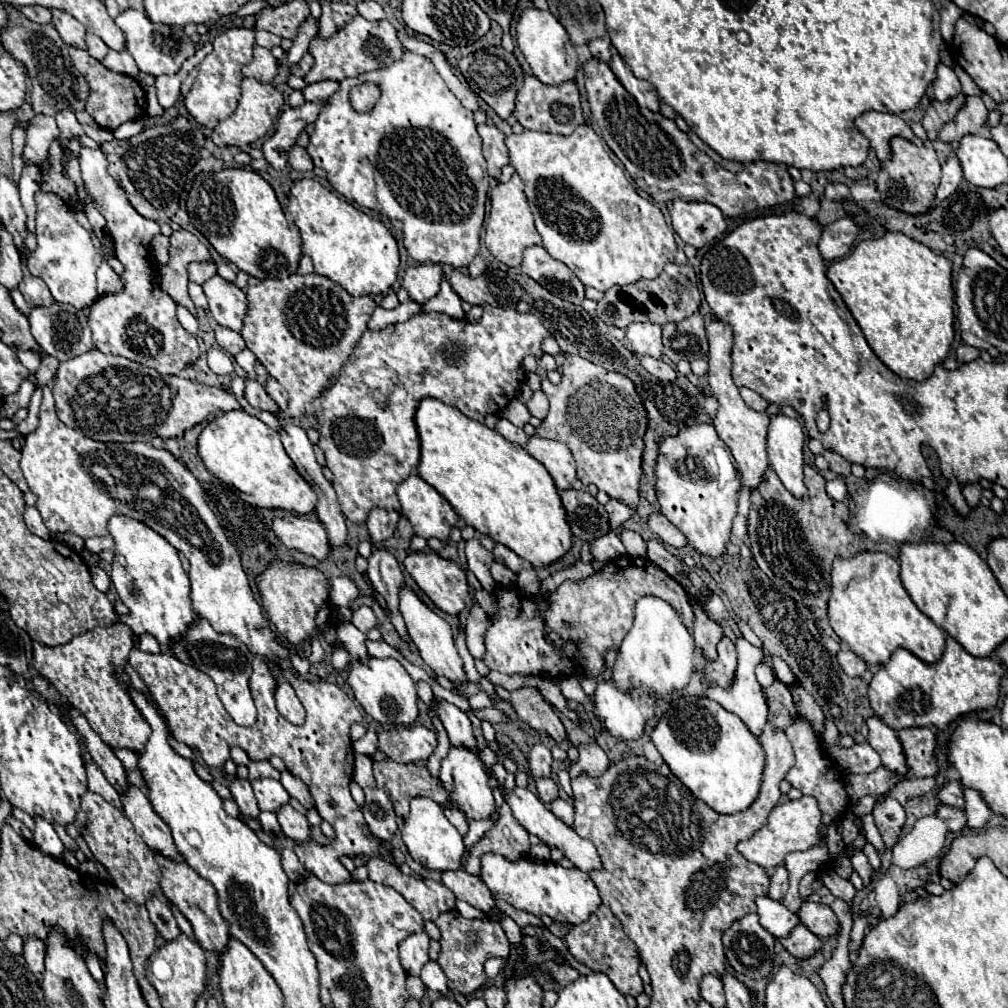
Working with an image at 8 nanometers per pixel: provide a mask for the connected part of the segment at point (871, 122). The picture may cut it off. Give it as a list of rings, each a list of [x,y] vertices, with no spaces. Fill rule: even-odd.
[[[866,111],[854,119],[856,129],[870,141],[870,147],[876,151],[876,157],[880,161],[890,159],[890,139],[892,137],[904,137],[914,141],[914,133],[910,127],[892,113],[876,113]]]

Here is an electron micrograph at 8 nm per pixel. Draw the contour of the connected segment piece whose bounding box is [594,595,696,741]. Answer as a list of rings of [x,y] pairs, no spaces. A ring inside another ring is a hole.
[[[644,595],[636,603],[636,619],[624,641],[614,665],[610,681],[598,685],[594,711],[602,719],[602,727],[618,739],[638,739],[644,733],[644,723],[654,713],[654,699],[668,695],[674,689],[686,687],[694,673],[694,637],[682,623],[682,615],[664,599]],[[632,687],[630,693],[622,689]]]

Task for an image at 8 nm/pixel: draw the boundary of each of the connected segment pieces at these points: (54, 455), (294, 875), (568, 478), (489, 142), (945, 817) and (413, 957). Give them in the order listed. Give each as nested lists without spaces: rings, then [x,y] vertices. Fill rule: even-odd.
[[[46,385],[46,387],[42,387],[42,405],[40,405],[40,415],[38,415],[38,427],[32,435],[26,435],[20,455],[22,455],[20,469],[28,481],[30,491],[38,497],[36,509],[40,511],[44,525],[50,531],[76,533],[82,539],[108,535],[108,519],[114,513],[128,515],[128,517],[134,517],[134,519],[146,523],[156,533],[160,533],[172,547],[176,547],[178,551],[182,551],[188,557],[188,561],[190,561],[188,577],[190,577],[190,587],[192,587],[190,599],[192,599],[194,611],[200,617],[208,619],[216,631],[236,635],[242,643],[248,645],[248,649],[252,653],[266,657],[270,663],[274,663],[274,659],[284,659],[288,655],[288,651],[274,641],[270,623],[266,619],[262,621],[262,609],[252,595],[248,577],[242,569],[238,549],[226,539],[226,535],[218,523],[218,517],[212,513],[212,509],[208,507],[208,503],[204,499],[204,491],[202,491],[200,483],[186,469],[186,465],[182,465],[174,459],[174,455],[170,451],[150,447],[148,443],[102,443],[102,441],[94,441],[94,439],[82,435],[82,431],[78,431],[78,429],[66,427],[56,415],[52,389]],[[132,469],[158,469],[168,481],[166,489],[158,489],[158,487],[146,489],[146,479],[140,473],[134,473],[134,477],[132,477]],[[146,491],[154,491],[154,493],[158,493],[158,497],[154,495],[154,499],[146,499]]]
[[[282,849],[280,855],[282,855],[282,867],[284,867],[286,875],[288,875],[292,881],[300,881],[302,877],[310,875],[310,873],[302,867],[302,863],[298,861],[298,857],[296,857],[296,853],[294,853],[292,849]]]
[[[532,435],[528,439],[526,451],[548,469],[558,489],[570,489],[572,483],[578,479],[572,453],[564,443]]]
[[[492,123],[478,125],[478,133],[484,141],[484,159],[488,163],[488,175],[498,179],[500,169],[510,163],[508,161],[508,149],[504,145],[504,133]]]
[[[940,805],[938,811],[936,811],[936,815],[938,815],[938,819],[942,819],[942,821],[948,825],[948,829],[954,831],[954,833],[962,831],[964,825],[966,825],[966,815],[964,815],[964,811],[954,809],[954,807],[950,807],[950,805]]]
[[[420,931],[400,943],[400,959],[408,975],[420,975],[422,965],[428,961],[428,941],[430,937],[426,931]]]

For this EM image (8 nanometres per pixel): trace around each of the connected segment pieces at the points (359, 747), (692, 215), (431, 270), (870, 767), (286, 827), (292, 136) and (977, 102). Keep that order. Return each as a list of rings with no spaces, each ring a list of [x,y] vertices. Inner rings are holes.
[[[368,731],[362,739],[354,741],[354,751],[364,753],[368,757],[374,757],[378,751],[378,735],[374,731]]]
[[[674,199],[670,207],[672,227],[680,239],[694,247],[704,247],[726,231],[726,219],[712,203]]]
[[[420,265],[410,267],[402,279],[402,287],[408,291],[410,299],[416,303],[430,301],[440,291],[440,279],[444,277],[440,265]]]
[[[824,719],[824,733],[826,733],[822,735],[824,747],[830,749],[832,761],[836,761],[836,765],[840,765],[840,771],[845,774],[872,773],[882,765],[880,755],[868,743],[854,745],[850,749],[840,747],[838,727],[834,727],[830,719]]]
[[[282,805],[278,811],[276,811],[276,817],[278,817],[278,823],[282,827],[282,833],[290,839],[296,839],[296,841],[306,841],[308,835],[310,835],[310,825],[306,821],[306,817],[302,813],[298,813],[292,805]]]
[[[304,103],[298,109],[288,107],[286,111],[282,111],[274,135],[262,145],[264,159],[266,159],[266,163],[270,167],[274,167],[274,169],[284,169],[286,167],[288,151],[292,149],[298,133],[308,123],[314,123],[316,121],[320,107],[322,107],[320,103]]]
[[[976,95],[966,97],[964,107],[958,111],[958,115],[950,123],[944,125],[944,129],[938,133],[938,139],[946,141],[946,143],[958,143],[960,137],[966,133],[972,133],[972,135],[982,133],[980,129],[986,127],[988,113],[990,111],[986,109],[986,105],[982,103],[980,97],[976,97]]]

